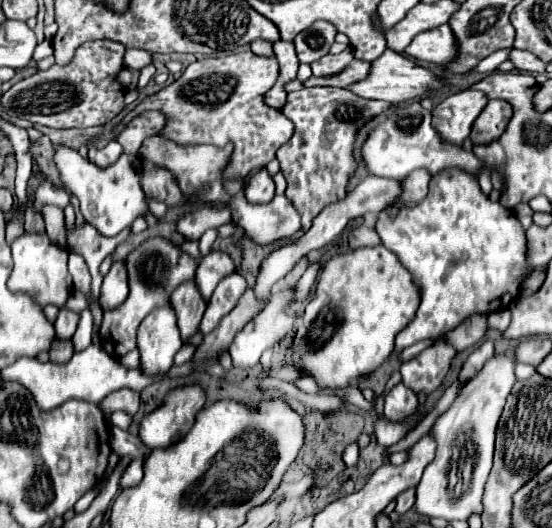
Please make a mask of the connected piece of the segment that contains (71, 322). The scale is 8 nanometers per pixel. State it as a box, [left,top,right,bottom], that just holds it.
[55,310,79,340]

